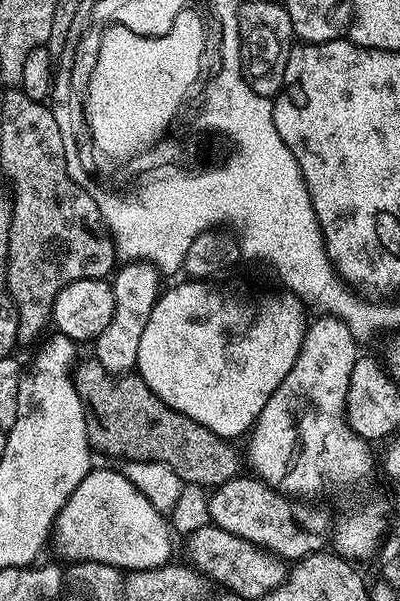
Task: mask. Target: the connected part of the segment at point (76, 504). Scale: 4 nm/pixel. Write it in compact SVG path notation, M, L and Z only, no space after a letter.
M94 468L75 487L71 499L57 516L55 545L70 562L98 561L126 567L156 567L170 560L173 541L169 538L171 525L166 514L155 511L151 503L116 468Z

